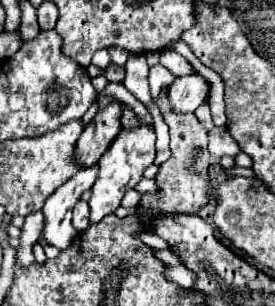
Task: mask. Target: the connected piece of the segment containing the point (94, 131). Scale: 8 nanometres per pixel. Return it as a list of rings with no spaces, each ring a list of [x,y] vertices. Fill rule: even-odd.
[[[114,102],[98,112],[92,124],[84,128],[74,148],[74,160],[80,168],[98,164],[100,156],[108,150],[108,144],[112,144],[120,132],[120,112],[120,104]]]

